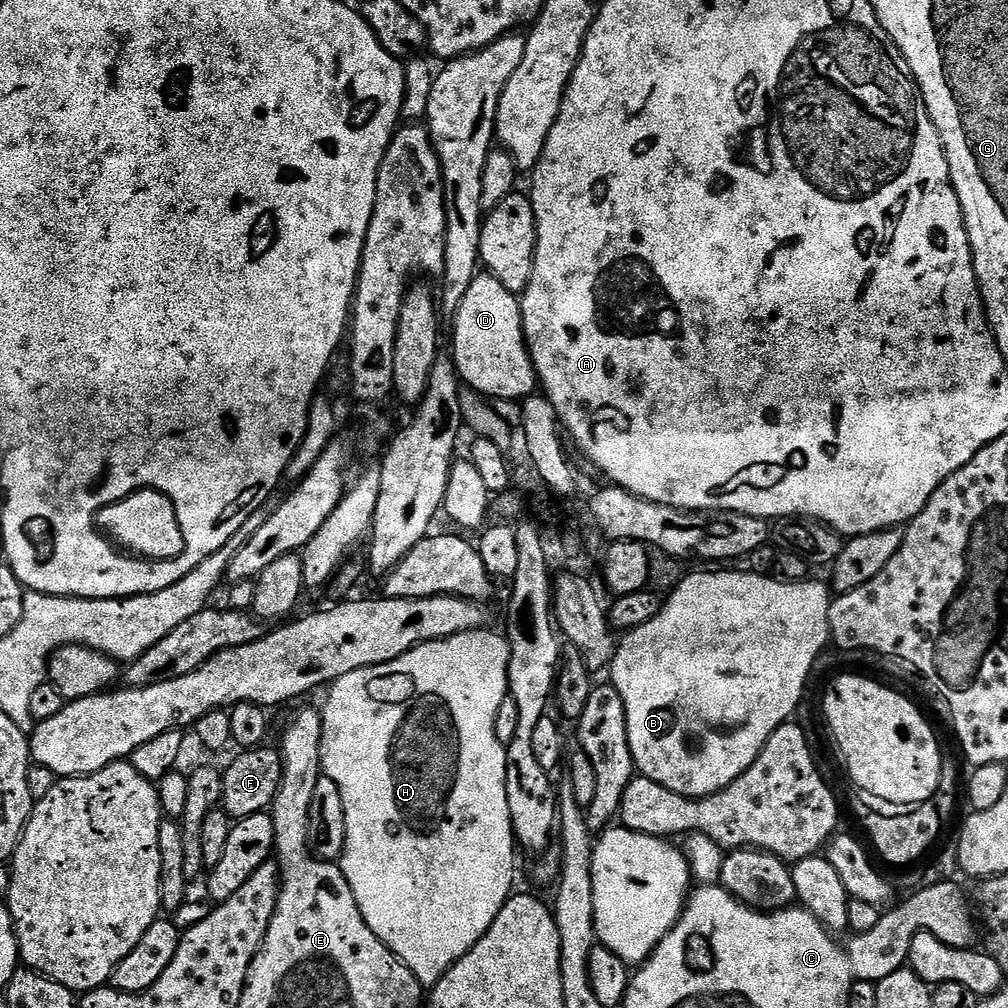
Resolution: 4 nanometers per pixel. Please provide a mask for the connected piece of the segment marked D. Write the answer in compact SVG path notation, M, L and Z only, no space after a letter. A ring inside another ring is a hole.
M487 272L477 276L466 290L461 306L452 317L452 361L461 381L487 399L519 401L538 388L536 372L524 338L519 297Z

